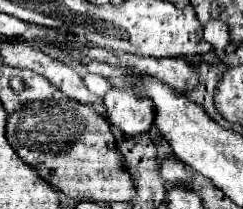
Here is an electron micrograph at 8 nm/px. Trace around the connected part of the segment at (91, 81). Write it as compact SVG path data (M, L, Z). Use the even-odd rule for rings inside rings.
M86 74L84 76L84 84L92 94L98 94L98 98L102 98L108 90L110 90L110 82L108 78L100 76L100 74Z

